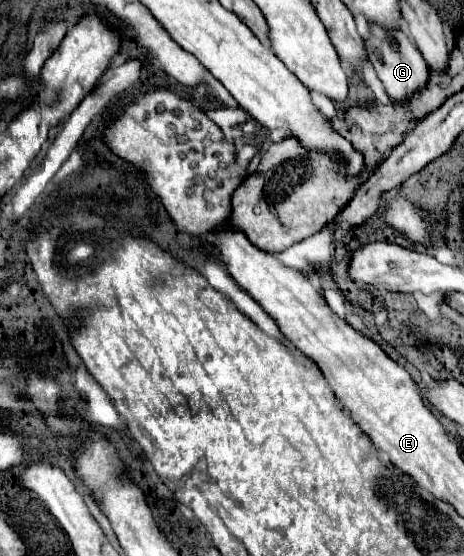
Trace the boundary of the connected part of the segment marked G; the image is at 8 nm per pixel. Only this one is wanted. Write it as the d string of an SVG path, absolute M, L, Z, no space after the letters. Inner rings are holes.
M369 25L369 37L365 39L365 45L369 45L367 55L387 91L387 95L393 101L405 101L407 95L419 91L427 83L429 69L419 53L419 49L415 49L415 43L411 41L411 37L407 33L403 33L401 29L399 29L399 33L395 33L395 41L397 41L395 49L391 49L391 45L387 45L385 37L387 37L387 33L383 33L383 29L379 29L379 25Z

